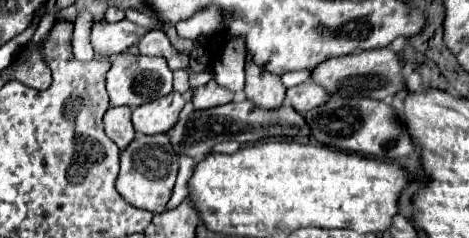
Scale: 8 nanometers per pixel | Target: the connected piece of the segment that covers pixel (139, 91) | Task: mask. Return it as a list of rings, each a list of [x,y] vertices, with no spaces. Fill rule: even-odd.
[[[117,54],[111,70],[107,72],[107,92],[111,98],[111,106],[129,106],[137,108],[171,92],[173,72],[169,70],[165,58],[157,56],[133,56],[133,54]]]

